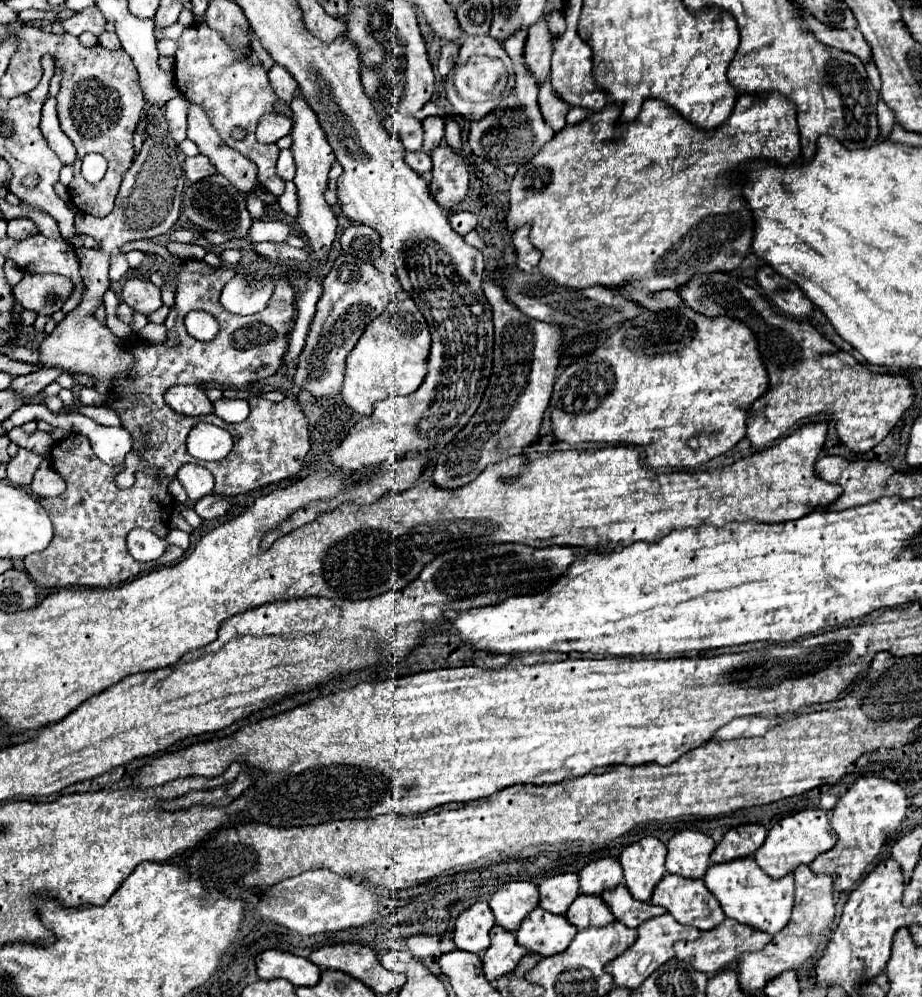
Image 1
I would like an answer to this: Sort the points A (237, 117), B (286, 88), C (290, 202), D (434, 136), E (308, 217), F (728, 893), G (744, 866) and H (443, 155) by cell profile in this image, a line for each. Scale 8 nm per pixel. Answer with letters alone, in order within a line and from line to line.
A
B
C
D
E
F G
H

